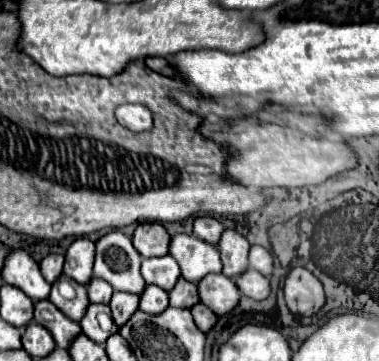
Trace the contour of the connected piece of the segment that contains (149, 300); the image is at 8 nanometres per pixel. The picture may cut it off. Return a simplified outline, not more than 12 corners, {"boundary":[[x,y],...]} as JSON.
{"boundary":[[147,285],[139,309],[163,313],[169,307],[167,291]]}

